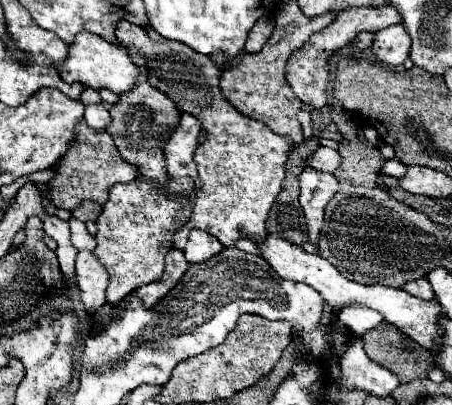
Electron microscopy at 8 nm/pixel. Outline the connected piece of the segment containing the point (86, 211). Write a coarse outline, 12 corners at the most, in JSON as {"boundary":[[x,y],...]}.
{"boundary":[[85,201],[73,211],[79,221],[97,221],[101,205]]}

